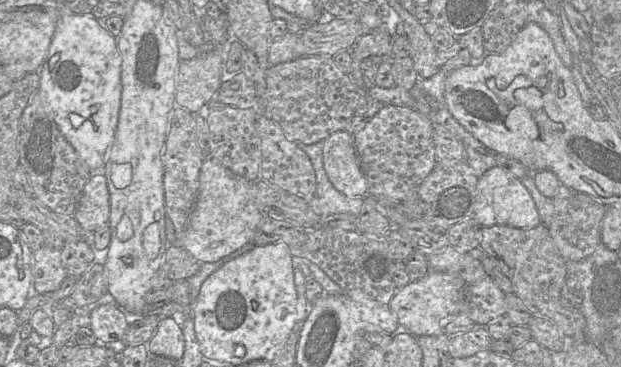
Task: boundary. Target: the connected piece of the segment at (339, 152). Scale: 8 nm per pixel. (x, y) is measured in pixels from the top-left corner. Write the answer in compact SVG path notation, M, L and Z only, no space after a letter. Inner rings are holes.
M348 131L335 132L323 141L323 166L330 182L339 192L349 198L369 195L354 138Z

